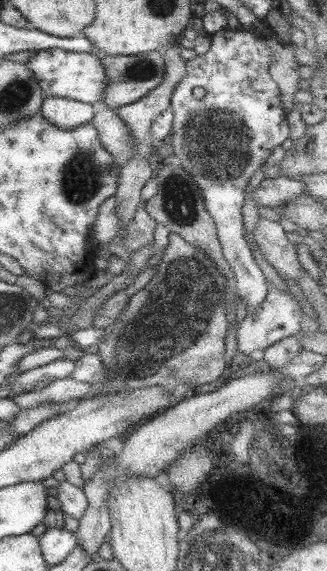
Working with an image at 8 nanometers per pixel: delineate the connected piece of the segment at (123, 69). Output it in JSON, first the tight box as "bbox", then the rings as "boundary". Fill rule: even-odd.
{"bbox":[101,50,164,110],"boundary":[[[162,50],[146,51],[137,56],[101,56],[101,66],[105,74],[101,103],[108,110],[116,110],[124,105],[135,103],[162,82],[164,76]]]}

